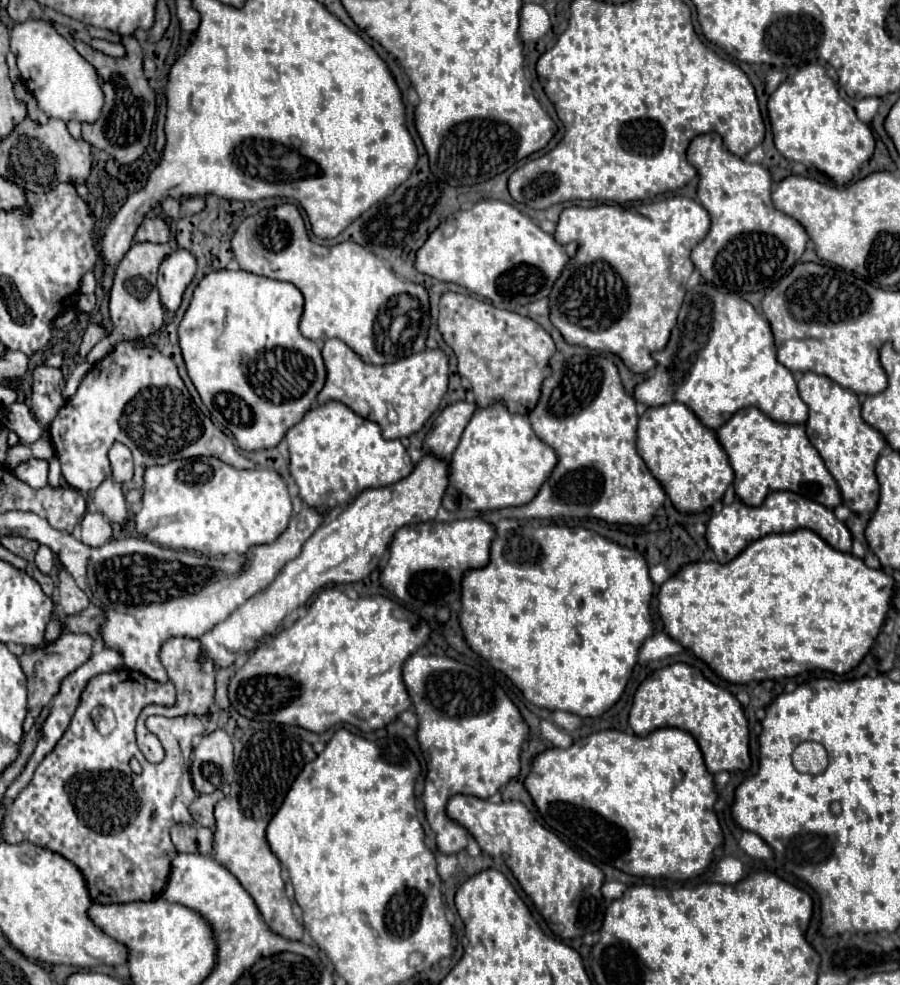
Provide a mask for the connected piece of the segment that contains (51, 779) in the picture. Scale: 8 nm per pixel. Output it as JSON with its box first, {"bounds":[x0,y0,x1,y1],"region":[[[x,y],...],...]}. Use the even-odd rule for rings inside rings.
{"bounds":[1,669,205,903],"region":[[[125,669],[125,675],[121,675],[121,671],[111,671],[89,679],[81,695],[81,703],[67,731],[57,741],[55,749],[39,763],[31,783],[17,795],[17,799],[13,799],[9,807],[3,807],[3,825],[1,825],[3,839],[7,843],[31,841],[39,847],[51,849],[69,859],[83,873],[89,895],[95,903],[129,903],[129,901],[155,899],[161,893],[161,887],[165,887],[167,883],[171,859],[175,855],[173,843],[169,839],[171,825],[194,823],[189,812],[189,805],[196,798],[189,771],[190,755],[192,739],[196,735],[204,735],[205,726],[197,715],[179,715],[173,719],[163,717],[163,731],[159,737],[165,749],[165,759],[161,763],[149,763],[135,743],[135,721],[141,709],[149,703],[173,705],[175,703],[173,683],[157,683],[147,675],[141,675],[139,671],[129,671],[129,669]],[[97,705],[109,707],[117,721],[115,729],[107,735],[99,733],[93,723],[91,711]],[[131,757],[137,757],[139,763],[143,765],[141,775],[129,769]]]}

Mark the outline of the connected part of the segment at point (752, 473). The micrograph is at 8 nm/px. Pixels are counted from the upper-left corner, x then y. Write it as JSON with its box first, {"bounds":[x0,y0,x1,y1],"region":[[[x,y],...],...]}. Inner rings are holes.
{"bounds":[717,407,841,509],"region":[[[745,407],[717,429],[717,439],[735,471],[733,489],[745,505],[761,505],[765,495],[771,491],[791,491],[829,509],[841,503],[839,487],[831,473],[825,469],[817,449],[809,443],[803,425],[777,423],[757,407]]]}

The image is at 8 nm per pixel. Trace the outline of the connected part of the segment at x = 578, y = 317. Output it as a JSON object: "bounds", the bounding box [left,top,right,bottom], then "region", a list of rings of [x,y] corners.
{"bounds":[549,197,709,373],"region":[[[671,197],[671,199],[663,199],[663,201],[655,201],[655,203],[639,203],[639,205],[629,205],[629,207],[603,203],[603,205],[595,205],[595,207],[567,207],[567,209],[563,209],[559,215],[559,221],[557,221],[555,239],[559,243],[575,241],[579,245],[579,249],[573,255],[573,259],[565,265],[565,271],[561,271],[561,279],[557,279],[557,283],[553,283],[553,291],[549,293],[549,319],[551,319],[551,323],[561,331],[563,339],[569,345],[579,345],[579,347],[619,355],[621,361],[635,373],[645,373],[645,371],[653,369],[655,361],[651,359],[651,353],[661,351],[667,345],[669,333],[677,323],[677,313],[679,313],[683,297],[685,297],[685,283],[693,273],[693,263],[689,259],[689,253],[705,237],[707,231],[709,231],[709,213],[697,201],[685,199],[685,197]]]}

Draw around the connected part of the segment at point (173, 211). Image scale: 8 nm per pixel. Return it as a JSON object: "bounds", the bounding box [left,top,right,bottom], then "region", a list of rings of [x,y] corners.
{"bounds":[161,199,179,219],"region":[[[165,199],[161,203],[161,209],[163,209],[163,215],[169,217],[169,219],[177,219],[179,217],[179,201],[177,199]]]}

